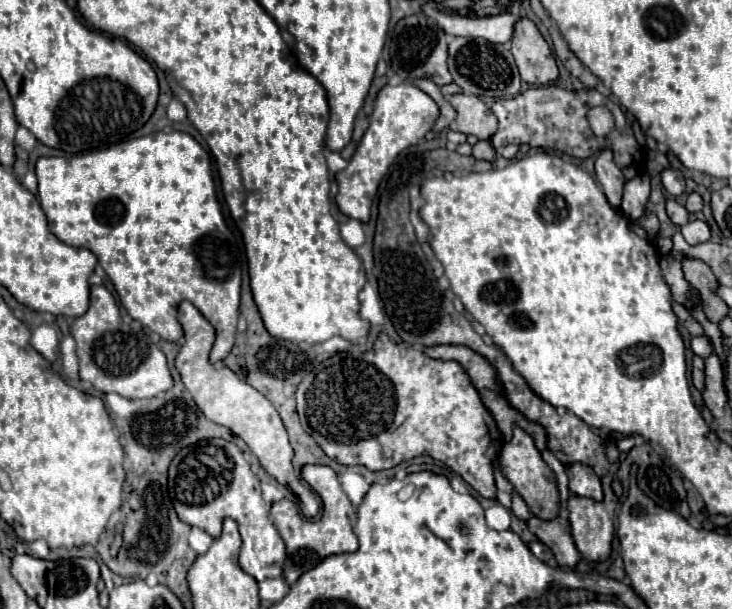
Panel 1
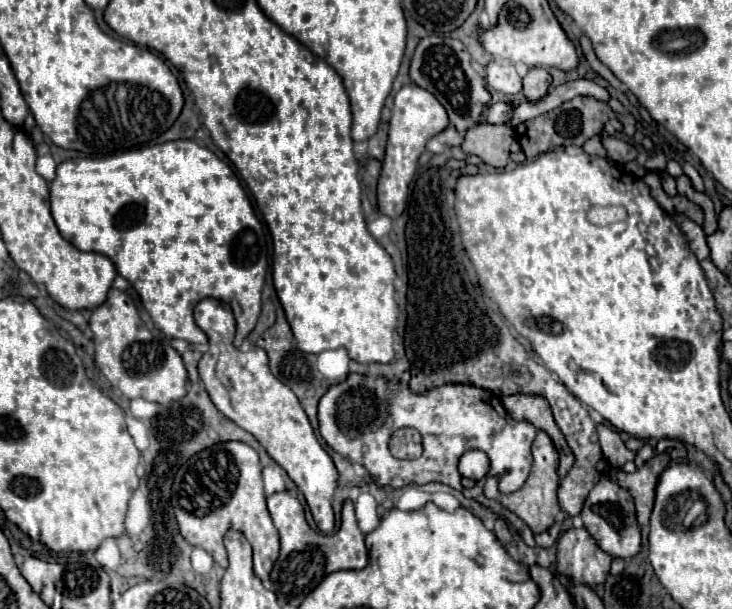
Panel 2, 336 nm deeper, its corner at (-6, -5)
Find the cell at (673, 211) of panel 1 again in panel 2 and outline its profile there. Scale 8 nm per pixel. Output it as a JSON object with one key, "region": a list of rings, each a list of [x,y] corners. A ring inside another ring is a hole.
{"region":[[[686,218],[686,220],[680,224],[680,228],[682,228],[682,232],[684,232],[686,240],[688,240],[688,246],[690,246],[690,250],[694,252],[694,256],[696,256],[698,260],[708,258],[708,256],[710,256],[710,250],[708,250],[708,244],[706,244],[706,234],[702,232],[700,224],[696,224],[694,220]]]}

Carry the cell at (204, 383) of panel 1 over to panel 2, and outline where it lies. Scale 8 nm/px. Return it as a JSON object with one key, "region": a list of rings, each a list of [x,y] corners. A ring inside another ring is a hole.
{"region":[[[206,298],[196,304],[194,320],[208,336],[210,348],[198,362],[200,380],[206,386],[206,392],[214,406],[234,424],[250,432],[268,452],[276,464],[280,464],[298,490],[304,494],[316,526],[322,532],[334,530],[334,512],[332,512],[332,494],[336,488],[338,472],[332,458],[318,444],[314,430],[304,414],[298,398],[268,370],[268,356],[262,348],[252,348],[240,352],[234,348],[234,316],[226,302]]]}

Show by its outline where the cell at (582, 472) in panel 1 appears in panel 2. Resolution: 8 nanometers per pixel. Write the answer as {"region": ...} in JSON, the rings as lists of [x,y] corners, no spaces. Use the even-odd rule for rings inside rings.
{"region":[[[602,478],[588,494],[580,512],[584,528],[594,536],[598,546],[612,558],[630,558],[640,550],[640,528],[636,524],[636,510],[632,496],[620,488],[612,478]]]}

